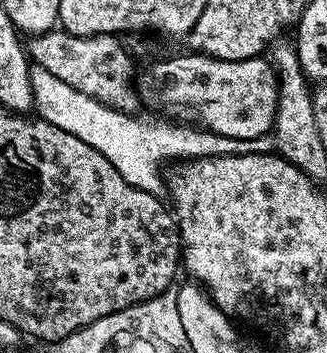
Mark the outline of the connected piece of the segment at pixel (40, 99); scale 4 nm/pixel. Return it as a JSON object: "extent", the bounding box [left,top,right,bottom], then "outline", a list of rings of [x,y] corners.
{"extent":[31,66,278,196],"outline":[[[36,66],[31,70],[31,90],[34,92],[32,105],[38,117],[97,149],[117,168],[127,183],[156,196],[162,195],[165,190],[165,180],[161,173],[165,163],[168,165],[229,155],[263,155],[274,153],[278,149],[274,135],[271,134],[254,137],[253,140],[237,140],[236,137],[221,136],[197,126],[183,126],[187,124],[171,126],[141,122],[136,115],[111,109],[103,102],[78,92],[57,76],[50,75],[47,69]]]}

